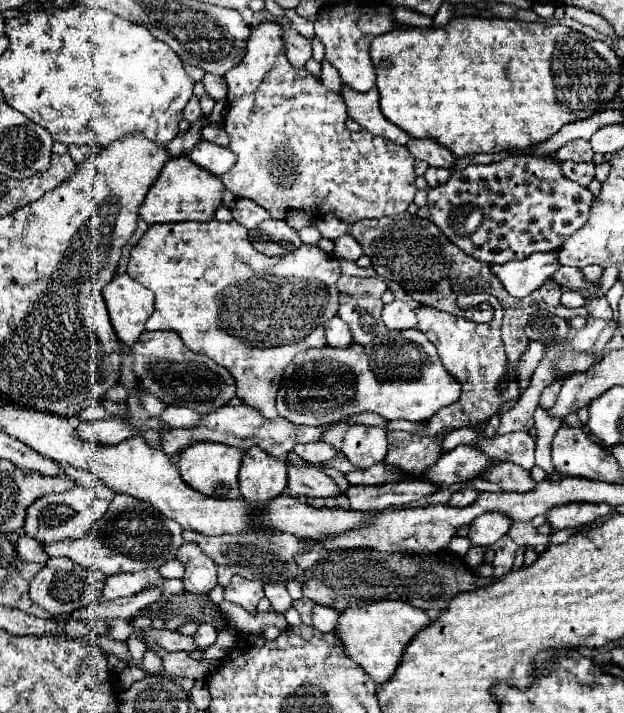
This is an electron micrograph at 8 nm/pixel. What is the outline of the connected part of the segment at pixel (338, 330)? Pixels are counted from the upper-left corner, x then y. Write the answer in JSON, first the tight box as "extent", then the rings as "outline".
{"extent":[325,317,353,347],"outline":[[[333,317],[325,323],[325,333],[327,333],[327,341],[331,347],[349,347],[353,343],[349,325],[341,321],[339,317]]]}

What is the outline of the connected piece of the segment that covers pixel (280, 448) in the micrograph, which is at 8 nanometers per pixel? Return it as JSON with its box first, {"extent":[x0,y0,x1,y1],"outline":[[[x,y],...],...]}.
{"extent":[161,405,321,459],"outline":[[[225,405],[221,409],[215,409],[213,413],[203,415],[193,429],[169,429],[169,431],[161,433],[161,451],[165,455],[175,455],[177,451],[185,449],[187,445],[211,441],[211,443],[233,445],[239,449],[249,449],[253,445],[259,445],[269,455],[273,455],[277,459],[285,459],[285,453],[289,453],[289,449],[295,443],[309,443],[309,441],[319,441],[319,439],[321,439],[319,427],[293,425],[283,417],[277,417],[277,421],[265,421],[265,417],[261,417],[261,413],[249,409],[247,405],[239,405],[239,407]]]}

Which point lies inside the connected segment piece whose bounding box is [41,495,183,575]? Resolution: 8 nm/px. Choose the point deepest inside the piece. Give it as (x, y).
(132, 536)

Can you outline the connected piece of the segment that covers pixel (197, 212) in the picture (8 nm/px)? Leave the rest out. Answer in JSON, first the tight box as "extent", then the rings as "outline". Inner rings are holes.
{"extent":[139,157,223,225],"outline":[[[173,157],[165,163],[159,179],[149,189],[145,201],[139,207],[139,219],[147,225],[155,223],[175,223],[175,221],[209,221],[221,205],[223,183],[219,177],[205,173],[205,169],[195,167],[187,157]]]}

